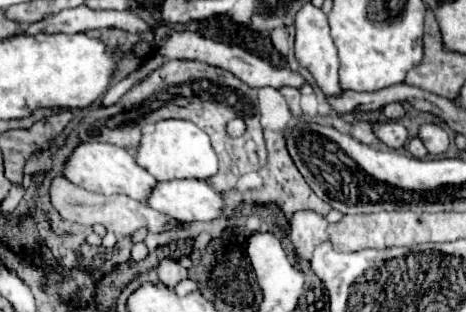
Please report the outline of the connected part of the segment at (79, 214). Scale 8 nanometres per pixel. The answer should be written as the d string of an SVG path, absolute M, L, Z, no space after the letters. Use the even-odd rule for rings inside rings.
M53 177L51 179L51 187L49 187L49 197L53 207L57 209L57 213L67 219L67 221L75 221L81 225L95 225L101 223L107 231L113 231L117 237L125 237L125 235L133 235L139 227L147 227L149 231L163 231L169 227L169 217L163 213L157 213L155 209L147 207L141 201L135 201L127 195L99 195L99 193L91 193L85 191L77 185L73 185L71 181L67 181L65 177Z

